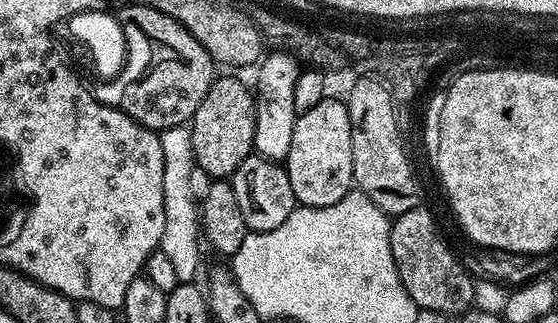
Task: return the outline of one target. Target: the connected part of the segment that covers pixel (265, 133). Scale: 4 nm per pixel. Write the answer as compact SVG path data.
M289 51L274 52L263 55L257 65L258 88L256 87L256 134L254 135L254 152L266 156L269 160L285 161L292 146L292 130L296 119L293 104L300 64Z

